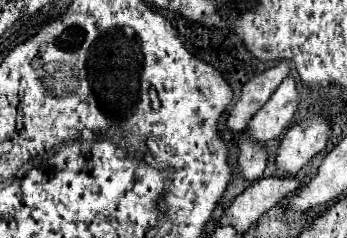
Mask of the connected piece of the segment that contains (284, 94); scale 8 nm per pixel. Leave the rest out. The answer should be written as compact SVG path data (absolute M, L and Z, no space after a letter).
M288 76L276 88L272 98L260 108L260 112L248 122L246 132L250 132L252 140L256 142L268 142L278 138L298 110L298 102L300 94L296 82L292 76Z

